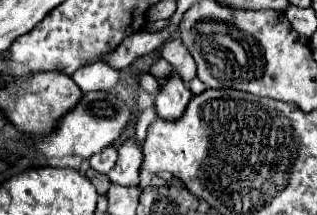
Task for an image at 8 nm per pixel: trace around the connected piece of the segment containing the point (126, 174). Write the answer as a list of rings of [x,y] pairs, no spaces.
[[[127,140],[119,148],[119,160],[115,168],[107,174],[113,184],[119,186],[139,186],[139,170],[141,170],[141,150],[137,148],[135,140]]]

